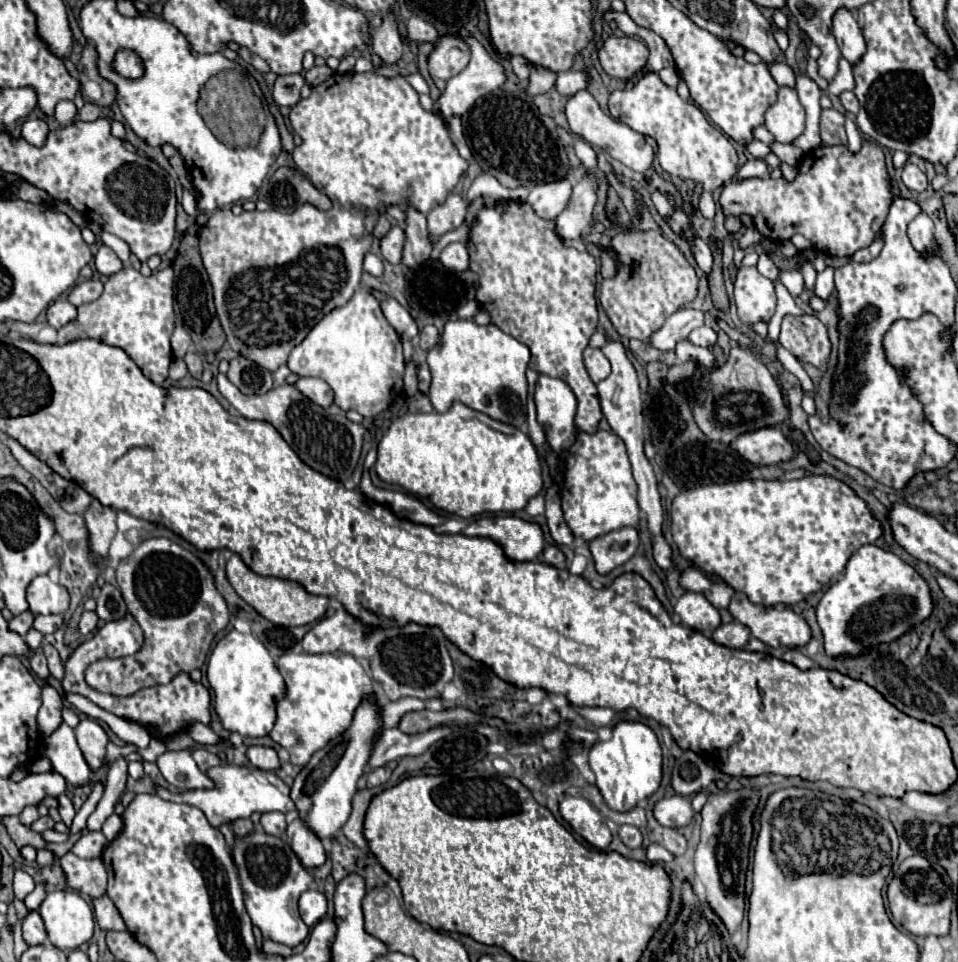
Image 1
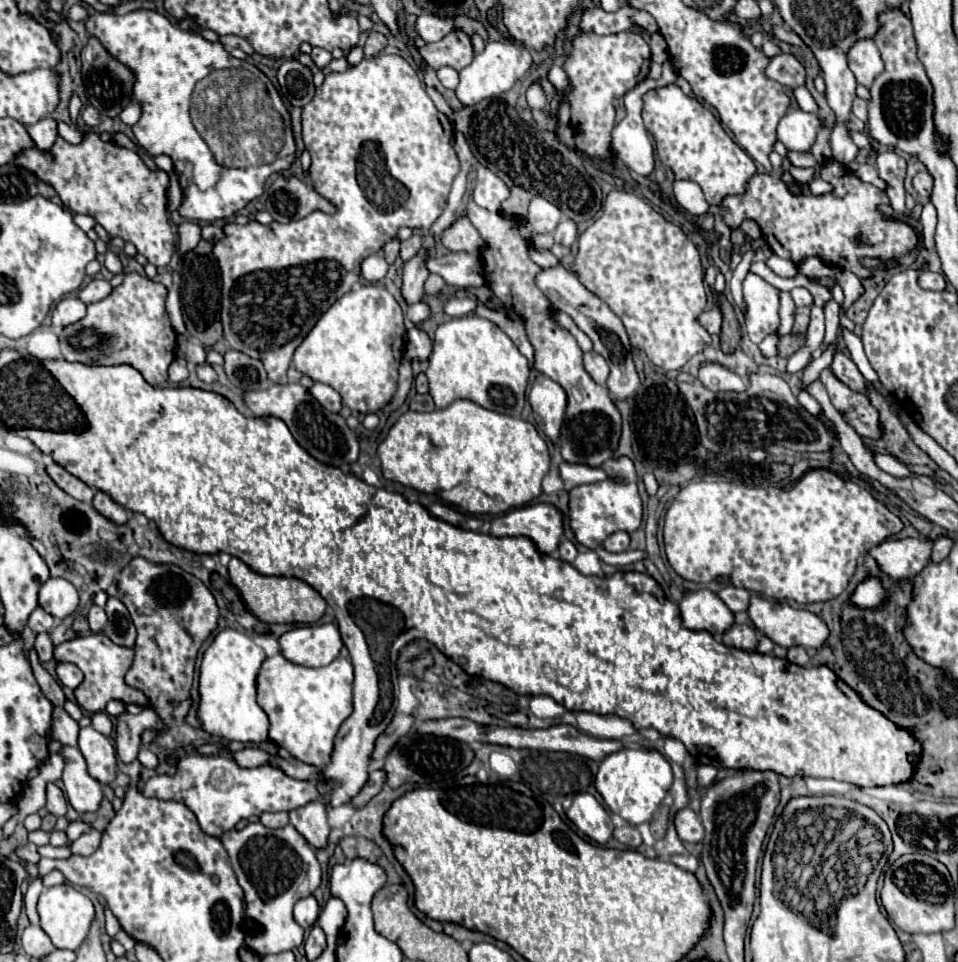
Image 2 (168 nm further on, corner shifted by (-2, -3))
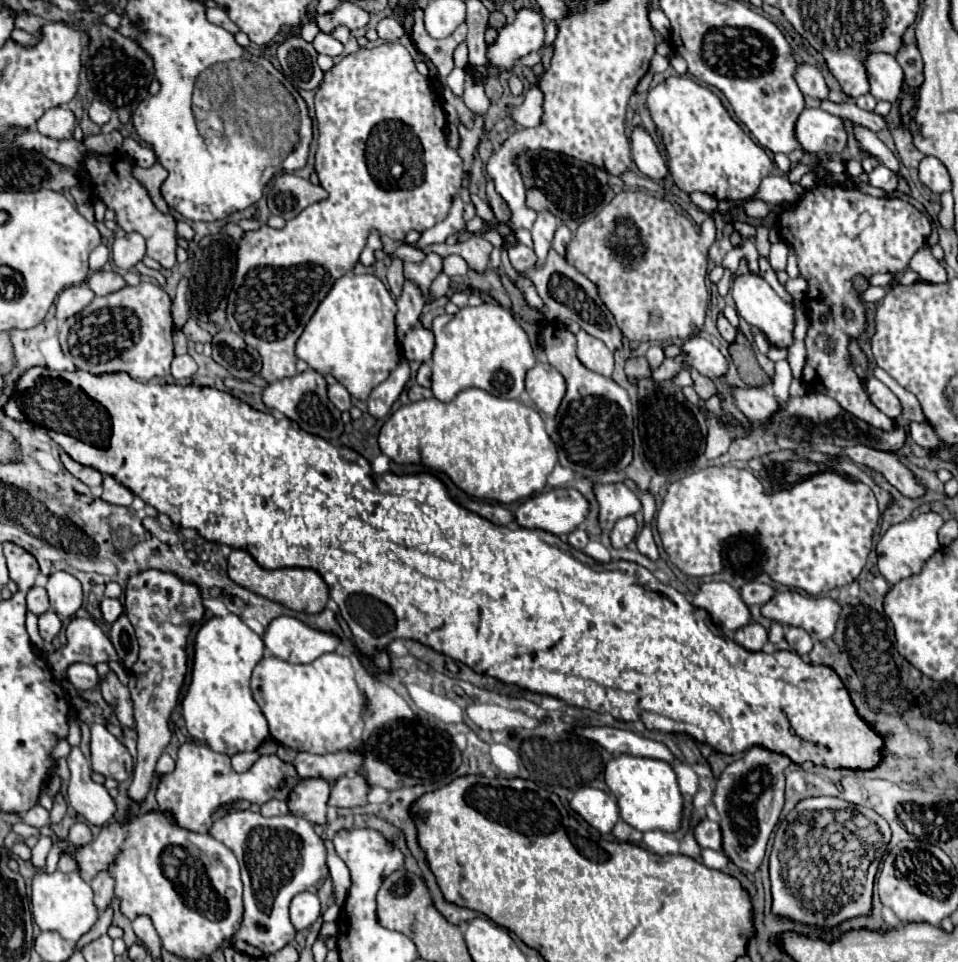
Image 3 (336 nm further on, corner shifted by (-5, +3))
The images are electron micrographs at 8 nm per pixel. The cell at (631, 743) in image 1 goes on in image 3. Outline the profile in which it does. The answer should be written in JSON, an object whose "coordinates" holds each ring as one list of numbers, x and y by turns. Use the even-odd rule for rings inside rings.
{"coordinates":[[618,755,606,765,606,785,616,795,620,817,638,831,664,831,674,833,680,829,682,821,682,793,678,787,676,773,670,763,646,759,646,757,632,757,632,755]]}

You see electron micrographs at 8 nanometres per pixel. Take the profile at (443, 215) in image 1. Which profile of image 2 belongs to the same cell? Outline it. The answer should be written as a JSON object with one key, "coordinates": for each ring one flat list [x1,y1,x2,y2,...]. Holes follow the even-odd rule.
{"coordinates":[[459,215,455,219,455,223,443,231,441,243,449,251,469,251,473,255,477,255,485,245,479,231,471,225,469,217,465,217,465,215]]}

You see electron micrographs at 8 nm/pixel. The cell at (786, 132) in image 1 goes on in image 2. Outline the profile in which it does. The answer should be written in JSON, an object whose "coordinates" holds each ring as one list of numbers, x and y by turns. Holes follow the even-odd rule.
{"coordinates":[[793,107,781,117,777,125,777,139,791,151,809,151,817,131,819,117,815,113]]}

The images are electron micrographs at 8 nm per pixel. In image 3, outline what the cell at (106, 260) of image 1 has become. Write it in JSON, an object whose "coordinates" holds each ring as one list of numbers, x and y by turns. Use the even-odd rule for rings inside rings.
{"coordinates":[[126,233,112,245,114,263,120,269,132,269,146,255,146,243,140,233]]}

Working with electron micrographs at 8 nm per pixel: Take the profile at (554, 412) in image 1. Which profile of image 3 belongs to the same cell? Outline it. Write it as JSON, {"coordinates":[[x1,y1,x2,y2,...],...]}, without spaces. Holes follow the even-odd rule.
{"coordinates":[[538,361,526,373,526,393,536,403,536,407,546,415,556,415,558,405,566,393,566,383,560,371,550,363]]}

